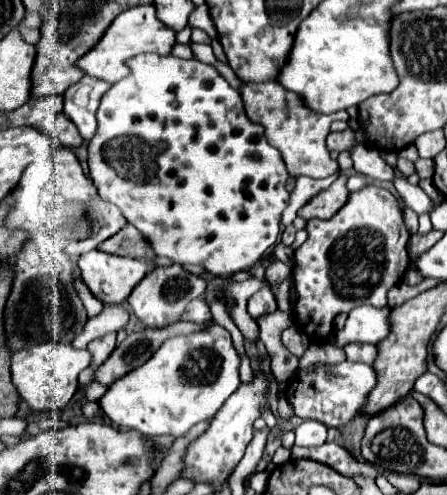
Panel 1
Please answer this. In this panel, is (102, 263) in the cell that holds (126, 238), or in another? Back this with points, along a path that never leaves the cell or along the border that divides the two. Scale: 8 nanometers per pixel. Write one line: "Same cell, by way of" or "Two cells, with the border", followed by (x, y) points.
Two cells, with the border (97, 249), (108, 254), (138, 260), (148, 259), (152, 261), (156, 256)

